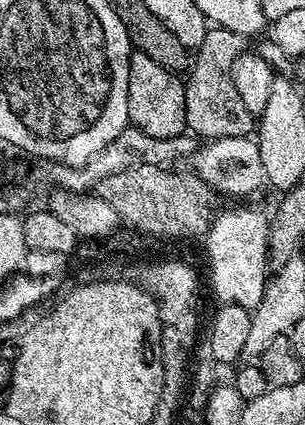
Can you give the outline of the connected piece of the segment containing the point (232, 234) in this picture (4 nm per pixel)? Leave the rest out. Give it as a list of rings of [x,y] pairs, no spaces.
[[[228,210],[217,213],[208,227],[208,266],[212,269],[212,290],[217,303],[241,306],[249,312],[262,300],[270,278],[268,228],[270,222],[256,210]]]

